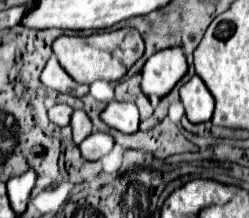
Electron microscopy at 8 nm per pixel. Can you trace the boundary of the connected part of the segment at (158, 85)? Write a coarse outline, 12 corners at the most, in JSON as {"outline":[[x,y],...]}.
{"outline":[[180,48],[150,56],[142,92],[164,98],[186,74]]}

